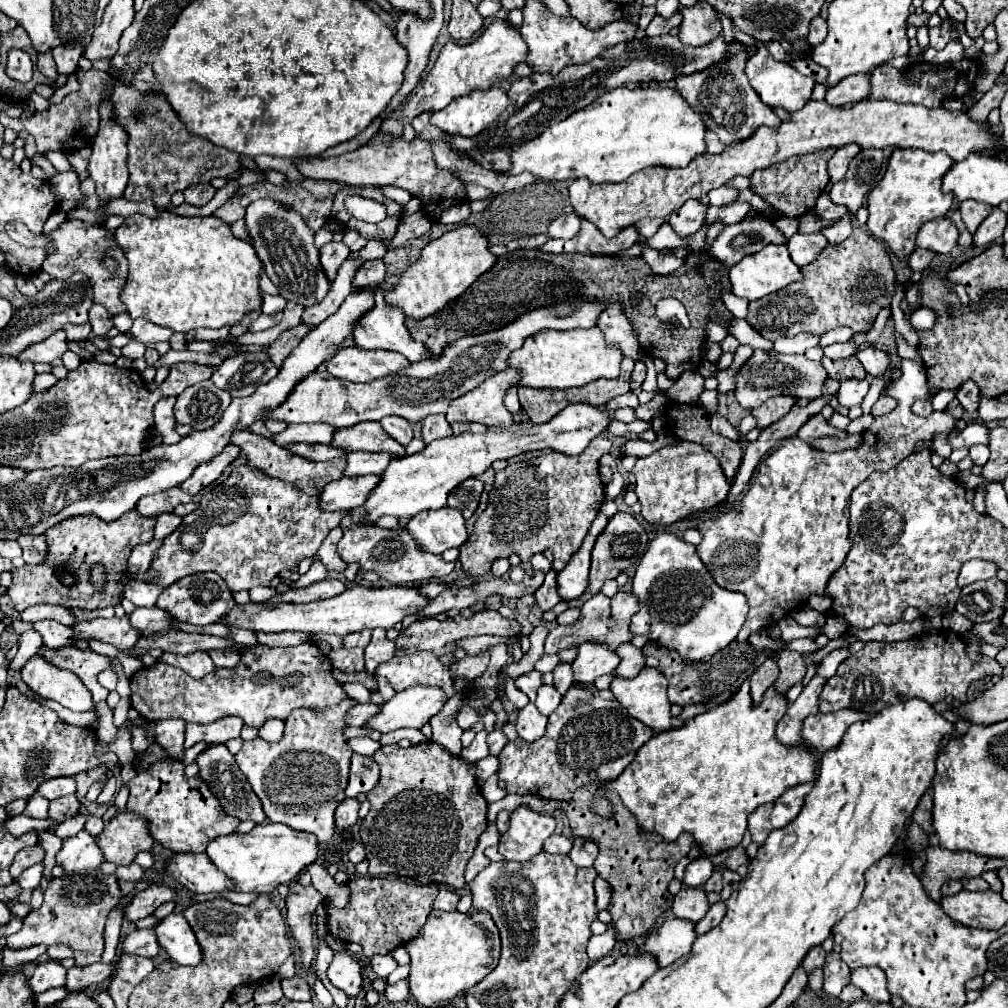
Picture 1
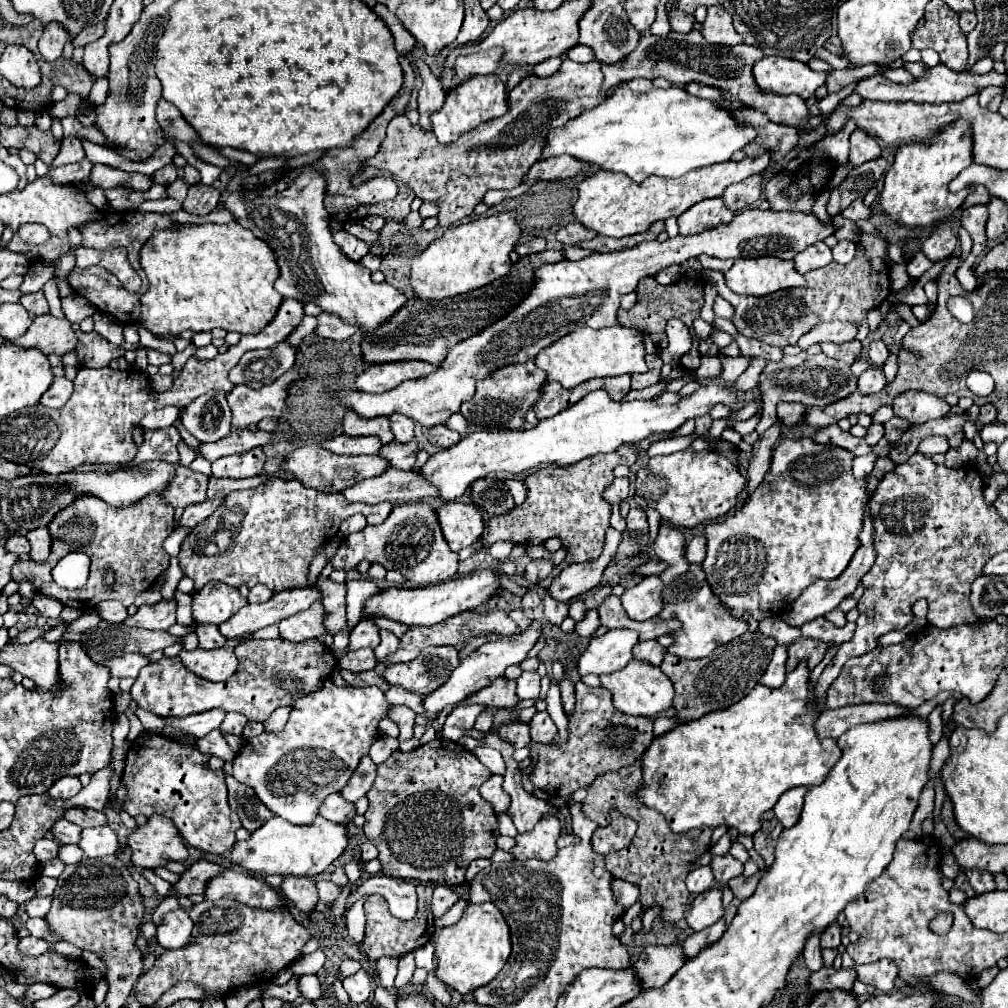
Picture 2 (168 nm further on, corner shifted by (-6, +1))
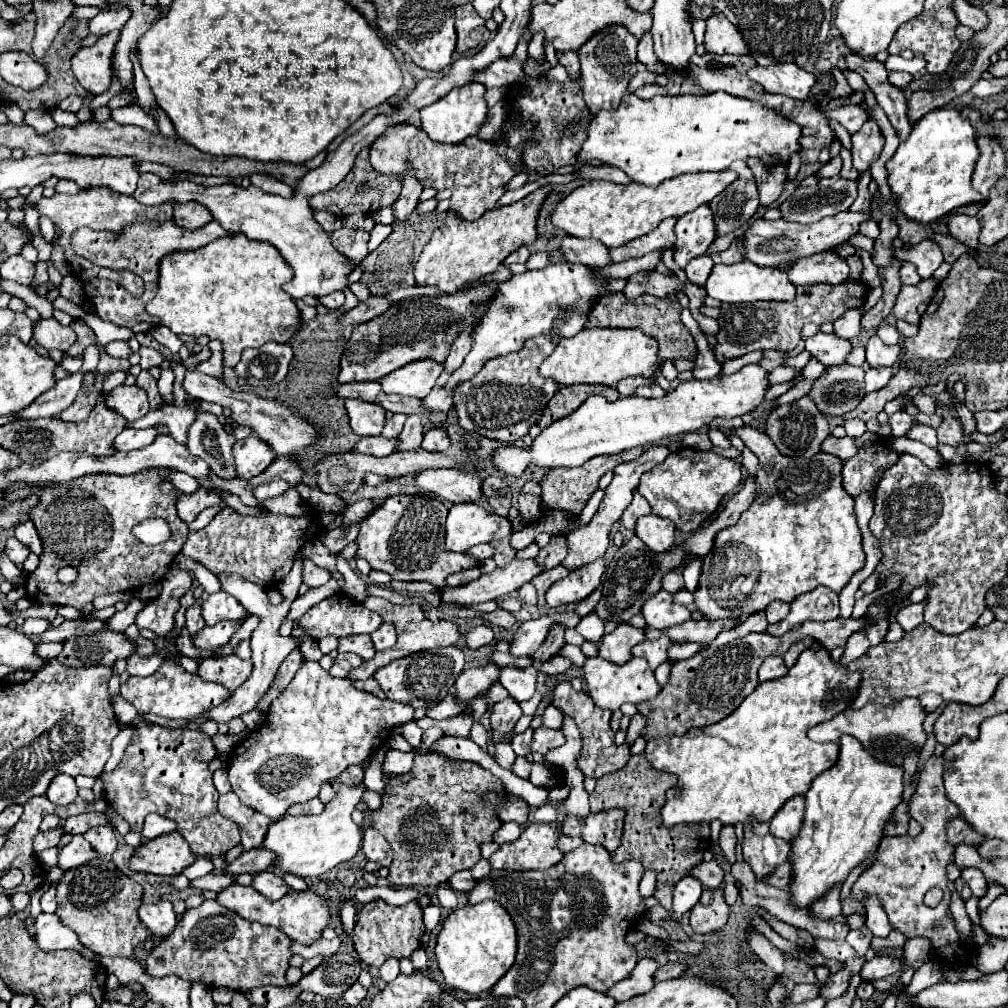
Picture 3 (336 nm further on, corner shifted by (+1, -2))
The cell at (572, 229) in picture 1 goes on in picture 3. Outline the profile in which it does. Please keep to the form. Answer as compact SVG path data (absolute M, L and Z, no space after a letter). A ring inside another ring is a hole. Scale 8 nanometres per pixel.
M564 236L562 240L562 252L568 262L578 262L584 266L608 266L612 264L608 248L604 244L592 240L592 238L574 238L574 236Z

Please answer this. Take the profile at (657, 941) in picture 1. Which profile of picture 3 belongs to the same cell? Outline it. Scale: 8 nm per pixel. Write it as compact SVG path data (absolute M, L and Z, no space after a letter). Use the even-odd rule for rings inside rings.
M642 958L636 968L632 970L632 974L624 980L620 980L618 984L614 984L606 994L612 996L616 1002L624 1002L624 1000L630 1000L634 996L640 996L640 994L646 994L652 986L654 986L654 980L652 980L652 974L658 970L658 964L656 960L652 958Z

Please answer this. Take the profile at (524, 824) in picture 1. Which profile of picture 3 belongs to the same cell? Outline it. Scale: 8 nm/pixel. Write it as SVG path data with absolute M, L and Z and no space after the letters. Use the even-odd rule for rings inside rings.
M528 824L516 842L502 844L492 856L492 870L548 870L562 860L556 846L560 832L550 824Z

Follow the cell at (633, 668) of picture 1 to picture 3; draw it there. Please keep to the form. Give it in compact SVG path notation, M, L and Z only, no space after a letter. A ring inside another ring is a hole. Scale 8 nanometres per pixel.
M660 636L656 640L644 640L632 648L632 656L642 656L648 660L650 668L656 670L662 662L668 660L668 648L670 648L668 636Z

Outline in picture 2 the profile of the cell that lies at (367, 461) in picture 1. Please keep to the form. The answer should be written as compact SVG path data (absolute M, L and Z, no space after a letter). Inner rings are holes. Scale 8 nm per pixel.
M415 439L409 443L393 441L389 445L383 445L383 449L379 449L379 455L387 459L389 465L395 469L413 469L417 457L417 441Z

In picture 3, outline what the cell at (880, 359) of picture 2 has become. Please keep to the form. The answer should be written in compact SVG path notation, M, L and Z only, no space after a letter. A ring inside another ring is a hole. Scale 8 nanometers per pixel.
M876 334L870 336L868 344L866 344L866 362L872 366L872 368L878 368L878 366L894 366L898 356L900 356L900 344L894 344L894 346L886 346Z

